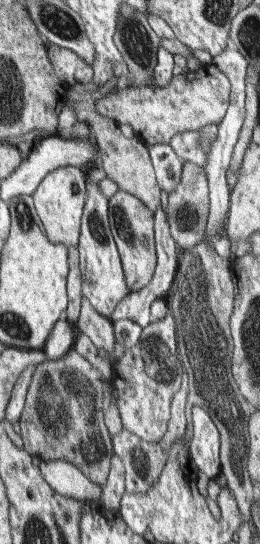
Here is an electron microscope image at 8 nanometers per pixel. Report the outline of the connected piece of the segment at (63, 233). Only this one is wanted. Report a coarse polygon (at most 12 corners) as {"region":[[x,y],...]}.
{"region":[[82,168],[48,173],[33,205],[47,239],[78,247]]}

